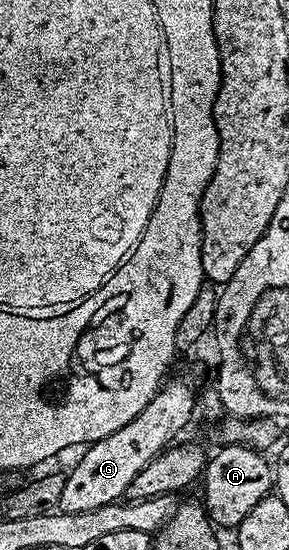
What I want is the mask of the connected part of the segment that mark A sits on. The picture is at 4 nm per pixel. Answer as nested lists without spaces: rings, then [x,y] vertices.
[[[224,445],[223,450],[212,453],[203,472],[201,501],[207,507],[207,517],[216,527],[234,528],[249,516],[257,502],[266,498],[273,490],[273,466],[266,453],[253,450],[250,446]]]

